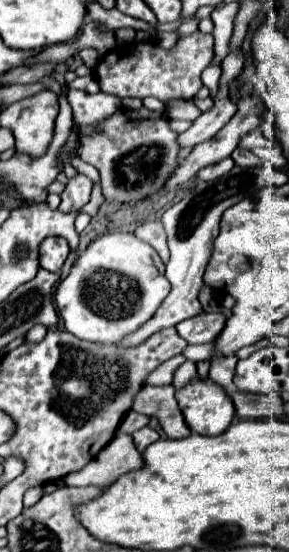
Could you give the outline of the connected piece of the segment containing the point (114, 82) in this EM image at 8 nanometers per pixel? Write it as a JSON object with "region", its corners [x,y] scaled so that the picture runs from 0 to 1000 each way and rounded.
{"region":[[[671,58],[651,62],[644,69],[623,69],[595,87],[554,87],[533,72],[415,80],[346,109],[332,123],[332,141],[353,167],[394,170],[408,178],[533,174],[561,185],[581,185],[595,178],[657,181],[699,159],[692,134],[740,101],[734,87],[740,87],[734,62],[699,58]]]}

